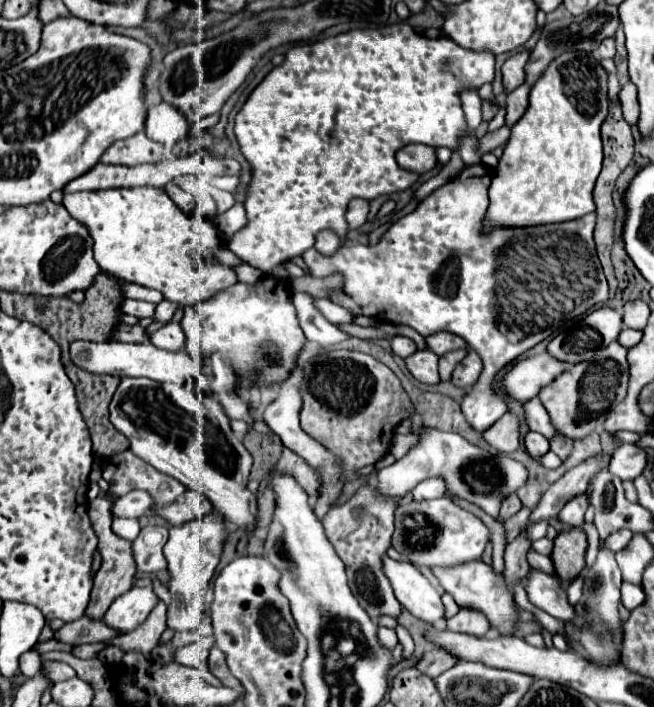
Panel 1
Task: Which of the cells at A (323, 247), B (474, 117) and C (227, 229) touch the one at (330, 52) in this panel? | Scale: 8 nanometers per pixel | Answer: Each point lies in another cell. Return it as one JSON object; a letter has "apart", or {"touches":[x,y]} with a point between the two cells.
{"A":{"touches":[332,230]},"B":{"touches":[463,110]},"C":{"touches":[242,227]}}

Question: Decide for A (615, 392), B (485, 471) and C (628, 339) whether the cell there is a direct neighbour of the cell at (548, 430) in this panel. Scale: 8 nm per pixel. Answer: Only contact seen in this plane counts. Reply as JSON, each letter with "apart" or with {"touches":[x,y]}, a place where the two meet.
{"A":{"touches":[548,415]},"B":"apart","C":"apart"}

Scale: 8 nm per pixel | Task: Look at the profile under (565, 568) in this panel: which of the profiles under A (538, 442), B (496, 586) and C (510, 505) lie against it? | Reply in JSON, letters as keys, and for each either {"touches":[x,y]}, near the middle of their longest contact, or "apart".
{"A":"apart","B":"apart","C":"apart"}

